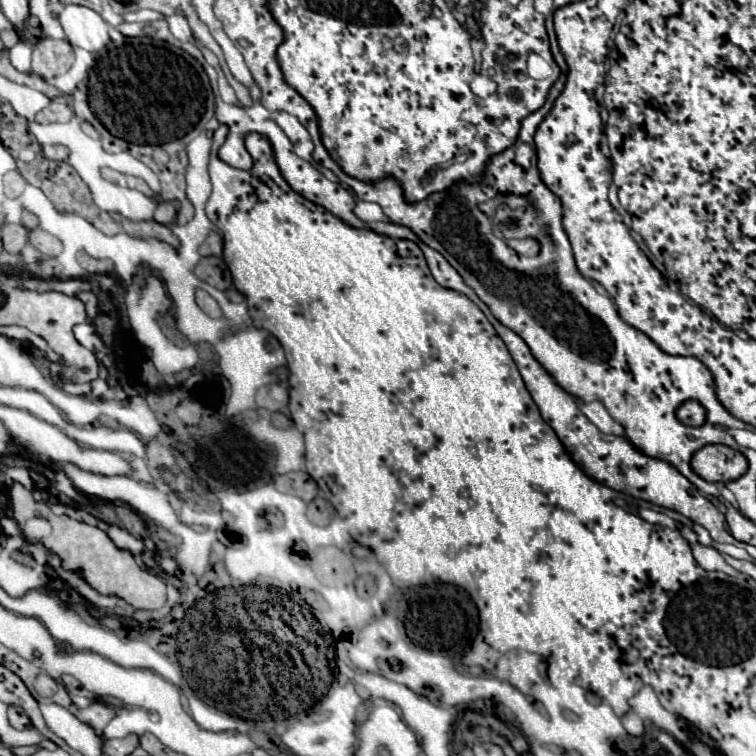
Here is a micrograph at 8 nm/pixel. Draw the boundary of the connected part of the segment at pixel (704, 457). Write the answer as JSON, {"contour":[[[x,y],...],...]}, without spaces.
{"contour":[[[705,445],[693,453],[691,469],[705,481],[727,483],[747,471],[747,459],[727,445]]]}

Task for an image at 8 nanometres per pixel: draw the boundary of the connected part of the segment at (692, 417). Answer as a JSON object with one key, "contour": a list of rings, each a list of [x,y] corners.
{"contour":[[[685,401],[677,409],[677,419],[685,425],[699,427],[705,423],[705,409],[697,401]]]}

